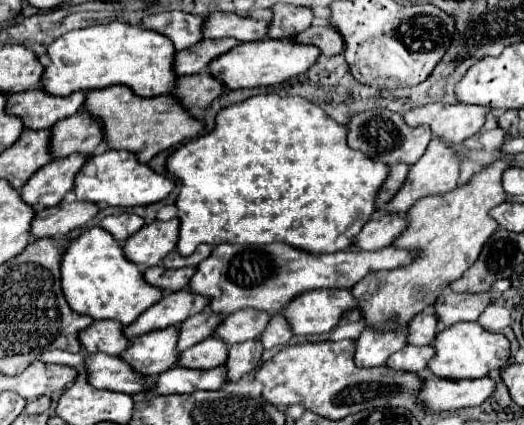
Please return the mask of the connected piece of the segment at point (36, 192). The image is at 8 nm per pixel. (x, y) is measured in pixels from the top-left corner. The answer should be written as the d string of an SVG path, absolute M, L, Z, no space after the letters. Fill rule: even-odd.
M67 156L67 160L51 160L39 168L21 188L21 200L29 206L57 206L73 188L75 172L85 164L85 156Z

